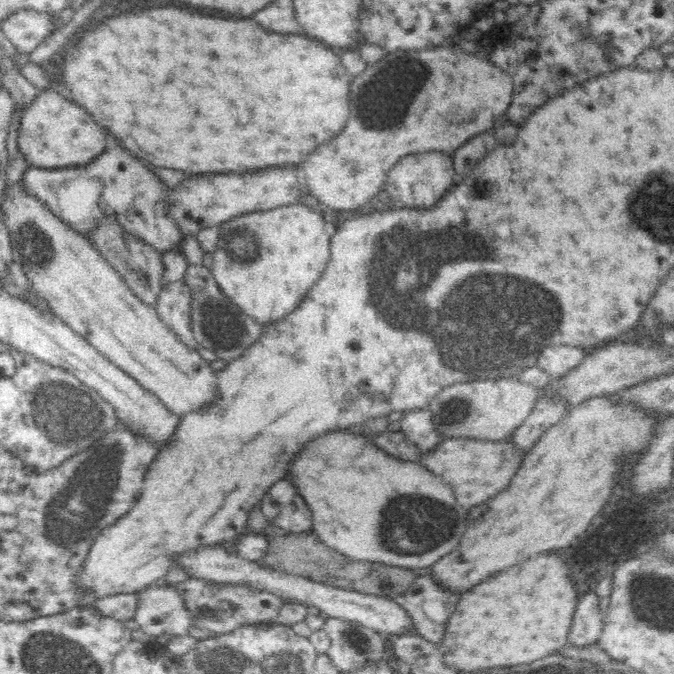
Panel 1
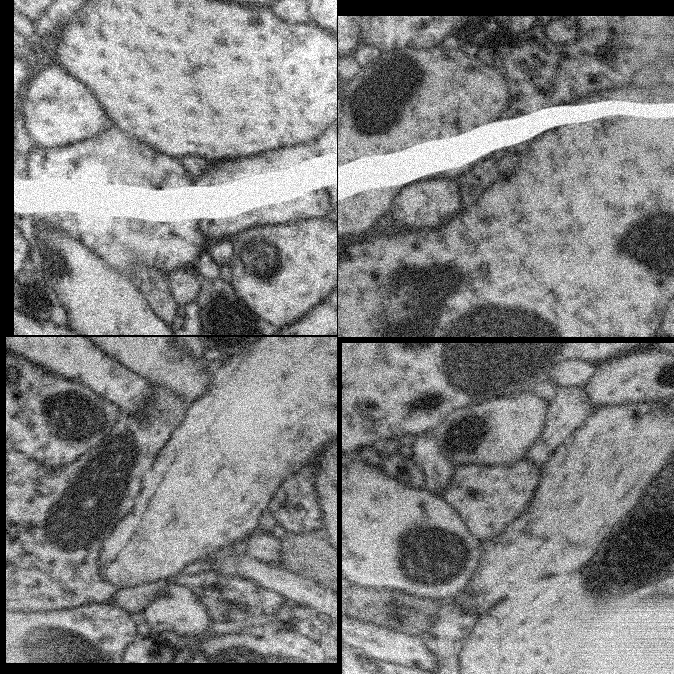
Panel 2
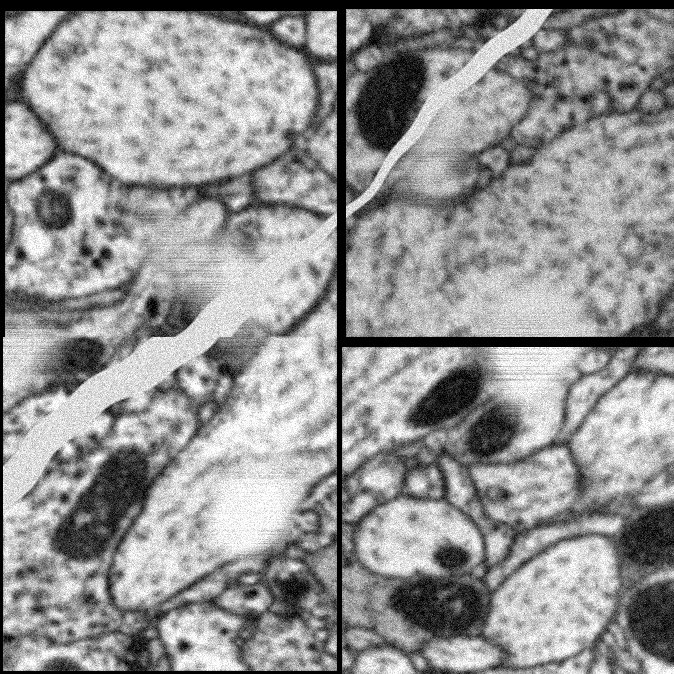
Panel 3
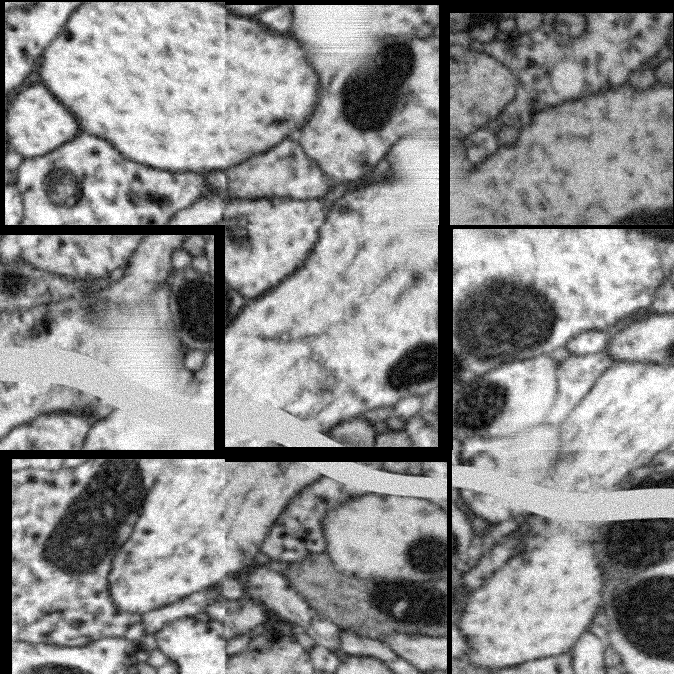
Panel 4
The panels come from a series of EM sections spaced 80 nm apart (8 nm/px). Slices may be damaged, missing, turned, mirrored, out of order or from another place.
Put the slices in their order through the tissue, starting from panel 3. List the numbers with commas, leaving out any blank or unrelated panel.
3, 4, 2, 1

